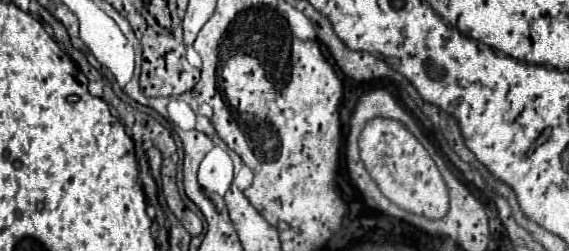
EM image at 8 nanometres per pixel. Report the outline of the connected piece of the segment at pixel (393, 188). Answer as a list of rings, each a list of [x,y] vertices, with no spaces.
[[[374,117],[370,119],[360,133],[360,157],[370,173],[370,177],[378,183],[380,191],[398,207],[418,213],[430,219],[438,219],[446,215],[448,209],[448,189],[438,173],[428,151],[422,143],[396,119]]]

